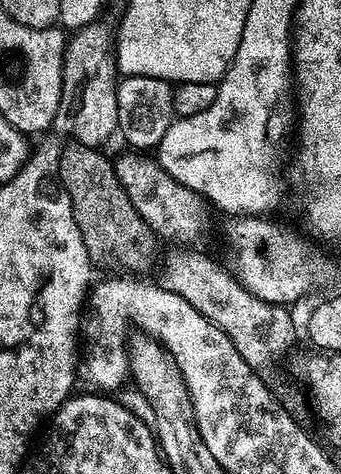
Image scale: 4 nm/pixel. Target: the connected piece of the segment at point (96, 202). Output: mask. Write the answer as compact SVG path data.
M70 141L60 157L60 181L72 201L72 213L88 249L88 257L95 268L119 267L119 272L142 277L154 267L158 259L160 240L154 231L136 213L136 205L128 201L128 193L120 185L114 172L111 156L101 155L97 147L86 147L84 144Z

